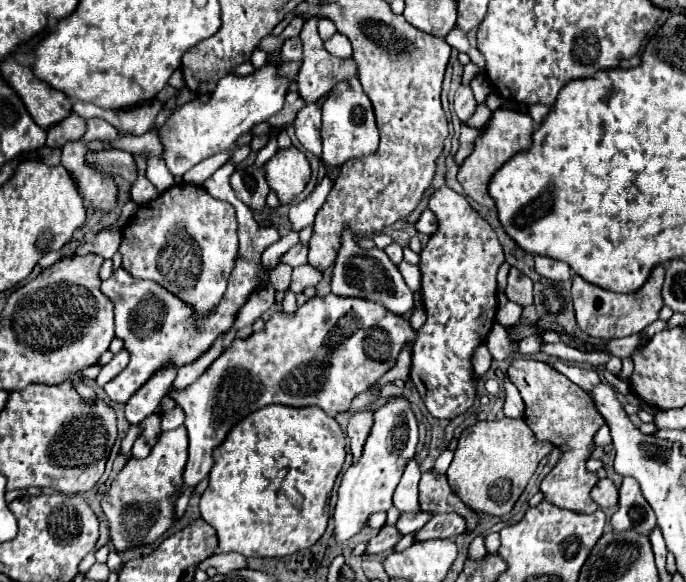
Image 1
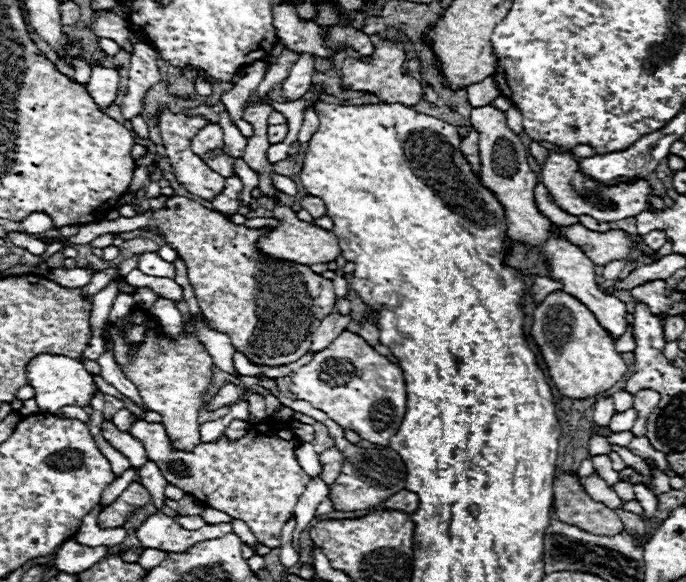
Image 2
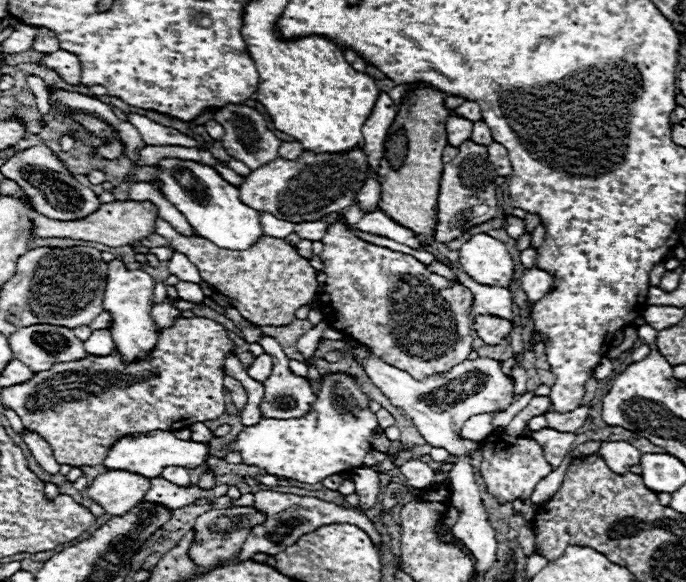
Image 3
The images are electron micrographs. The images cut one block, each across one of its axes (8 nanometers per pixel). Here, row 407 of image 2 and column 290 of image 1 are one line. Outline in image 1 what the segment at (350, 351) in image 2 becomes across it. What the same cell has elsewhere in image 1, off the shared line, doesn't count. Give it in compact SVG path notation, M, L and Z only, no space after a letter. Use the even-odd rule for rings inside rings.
M328 294L310 298L306 304L298 306L294 314L274 312L266 320L262 330L250 334L248 338L234 338L230 348L226 348L218 356L218 360L214 360L212 366L204 372L204 376L200 376L190 388L182 392L174 388L170 390L174 402L178 402L186 412L186 430L190 436L190 450L182 474L182 488L178 494L170 496L170 500L176 502L188 488L194 488L208 476L214 464L212 450L244 416L270 404L318 406L328 416L336 416L338 412L344 412L358 394L366 392L380 376L384 376L396 364L400 350L408 342L412 342L414 336L416 332L404 316L392 314L376 302Z

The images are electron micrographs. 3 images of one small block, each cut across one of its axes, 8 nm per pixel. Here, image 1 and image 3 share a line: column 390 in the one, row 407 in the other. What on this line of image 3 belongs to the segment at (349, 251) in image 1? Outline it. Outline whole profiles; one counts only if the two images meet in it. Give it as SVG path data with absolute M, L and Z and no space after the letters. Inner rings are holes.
M262 336L260 344L274 360L274 372L264 382L262 416L266 418L300 418L306 416L314 404L314 392L306 378L298 378L288 370L288 358L272 336Z

